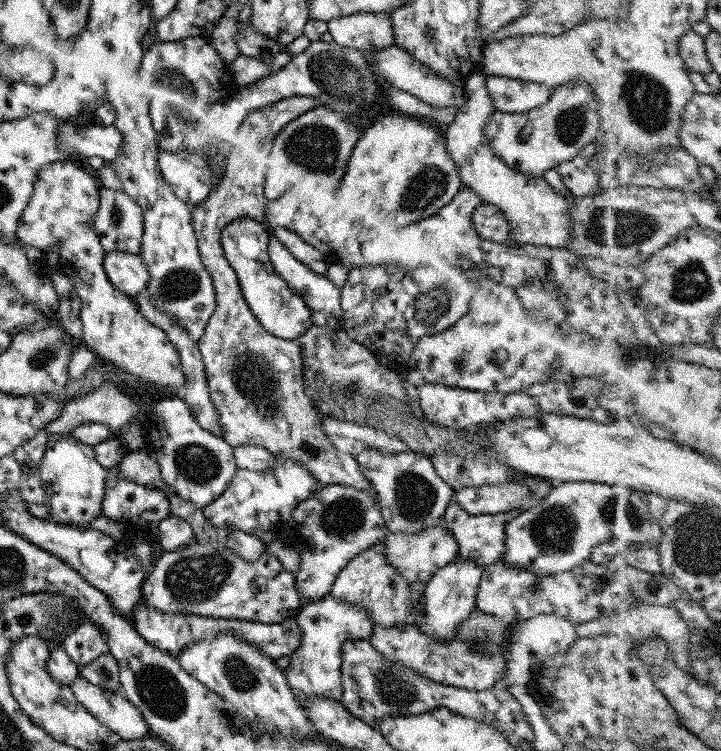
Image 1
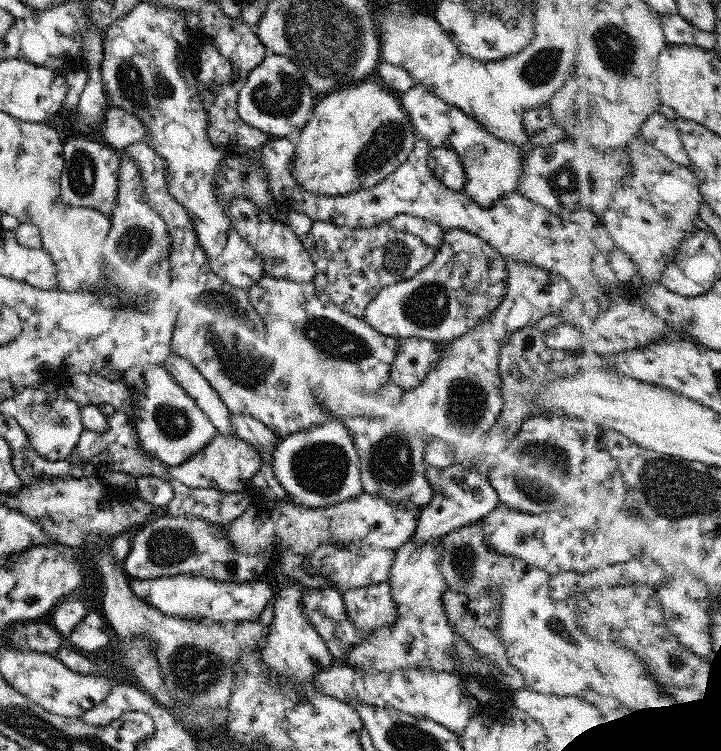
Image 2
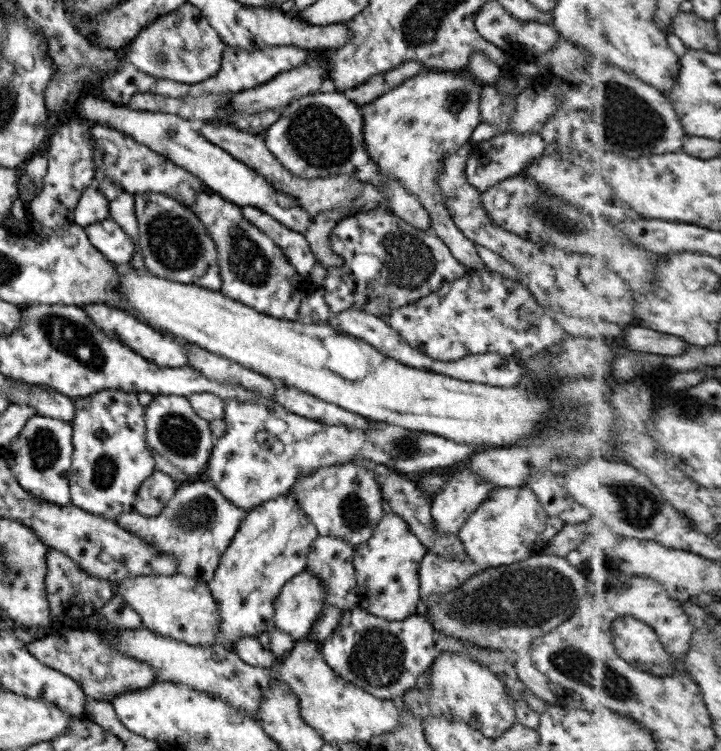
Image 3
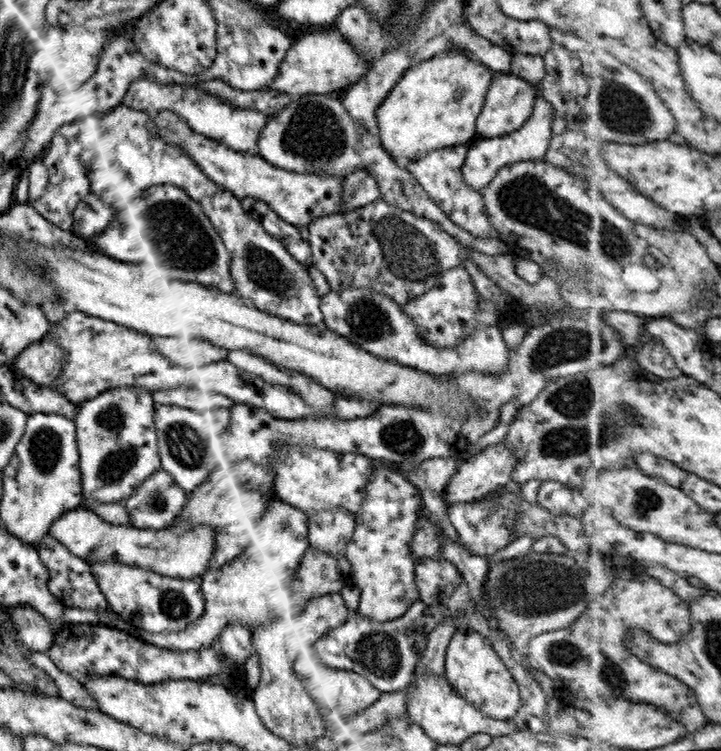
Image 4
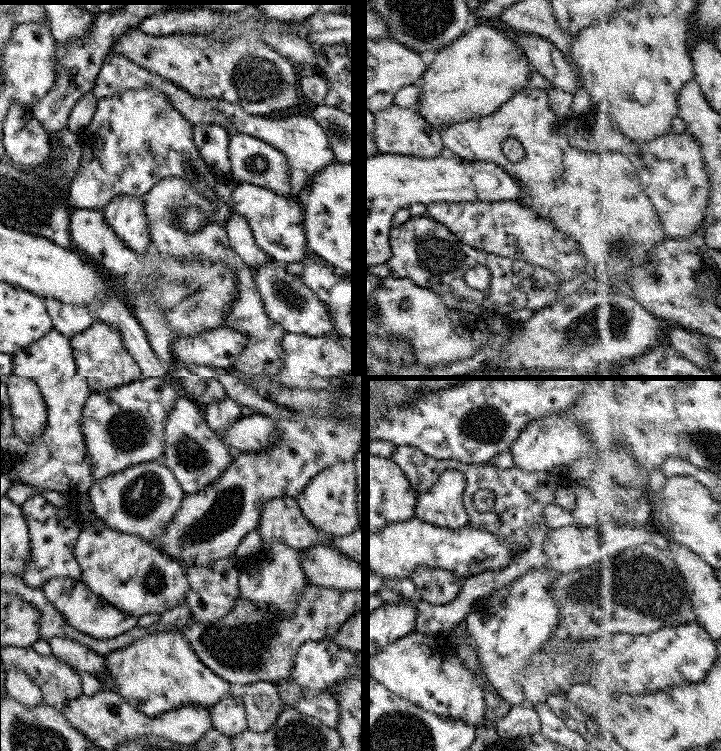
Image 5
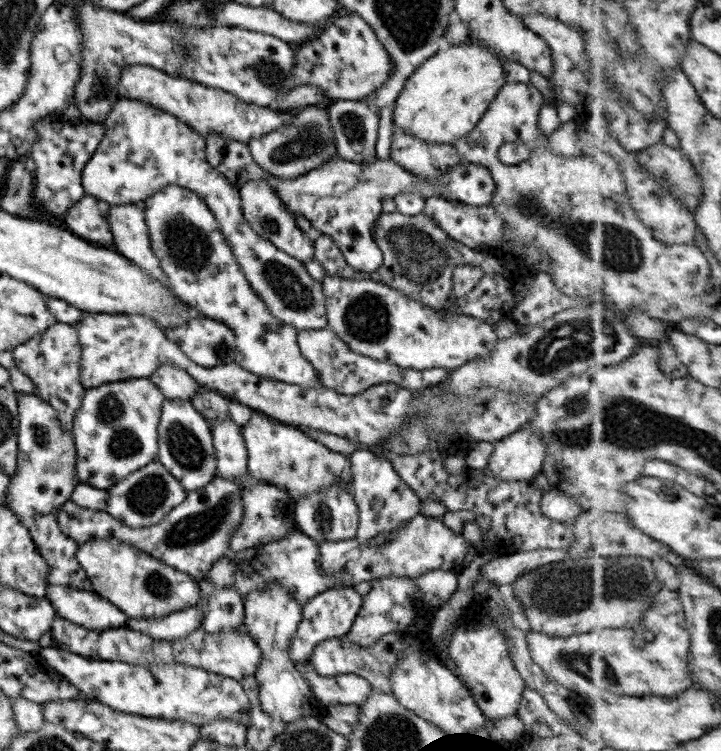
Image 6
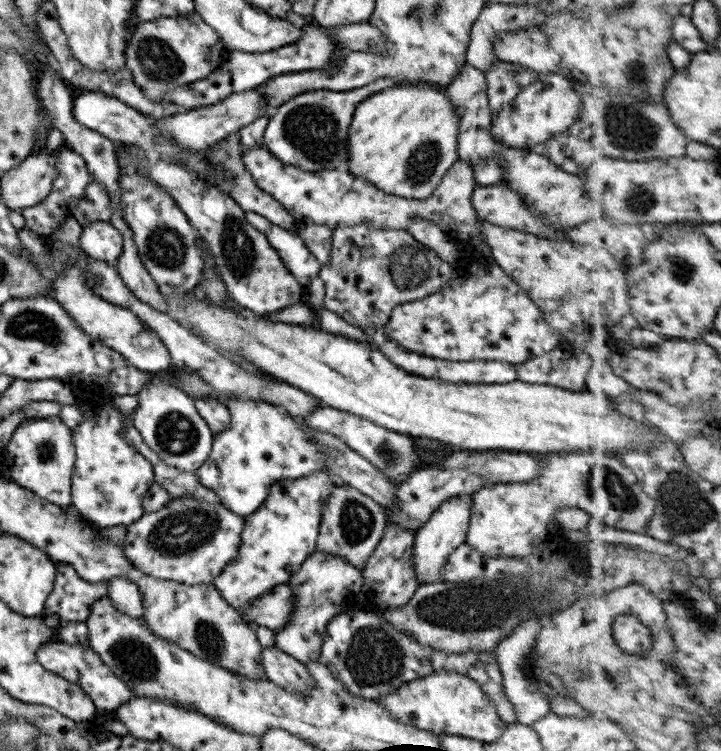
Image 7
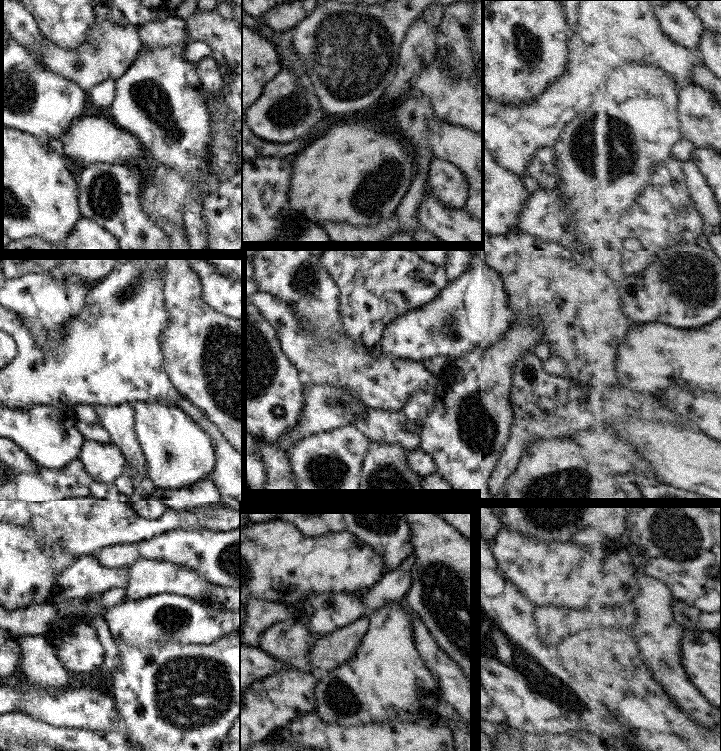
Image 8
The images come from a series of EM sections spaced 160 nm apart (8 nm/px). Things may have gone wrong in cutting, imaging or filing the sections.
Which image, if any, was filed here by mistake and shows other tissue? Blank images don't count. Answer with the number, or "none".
none

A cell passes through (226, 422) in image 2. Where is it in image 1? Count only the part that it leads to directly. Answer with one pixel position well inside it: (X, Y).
(195, 394)

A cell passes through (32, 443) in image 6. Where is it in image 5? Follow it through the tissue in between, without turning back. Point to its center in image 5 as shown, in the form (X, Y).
(28, 411)

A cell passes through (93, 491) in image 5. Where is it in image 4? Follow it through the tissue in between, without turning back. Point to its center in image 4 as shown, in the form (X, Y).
(156, 504)

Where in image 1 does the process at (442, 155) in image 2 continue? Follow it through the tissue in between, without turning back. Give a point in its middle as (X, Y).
(488, 222)

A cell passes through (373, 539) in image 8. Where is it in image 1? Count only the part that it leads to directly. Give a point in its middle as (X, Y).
(411, 498)

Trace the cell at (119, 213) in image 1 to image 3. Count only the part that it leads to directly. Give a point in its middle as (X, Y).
(91, 208)

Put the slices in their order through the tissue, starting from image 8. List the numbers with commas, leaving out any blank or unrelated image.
8, 2, 1, 7, 3, 4, 6, 5

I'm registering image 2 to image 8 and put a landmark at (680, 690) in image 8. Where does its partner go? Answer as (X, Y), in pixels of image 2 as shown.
(690, 654)

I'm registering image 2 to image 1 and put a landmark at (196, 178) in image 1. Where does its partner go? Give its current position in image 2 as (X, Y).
(157, 127)

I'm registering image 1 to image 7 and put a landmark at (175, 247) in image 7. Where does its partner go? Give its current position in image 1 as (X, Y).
(199, 276)

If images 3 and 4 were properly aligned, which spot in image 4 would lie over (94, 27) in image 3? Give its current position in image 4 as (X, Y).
(92, 22)

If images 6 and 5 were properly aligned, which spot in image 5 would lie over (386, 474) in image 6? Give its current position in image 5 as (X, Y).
(395, 479)

